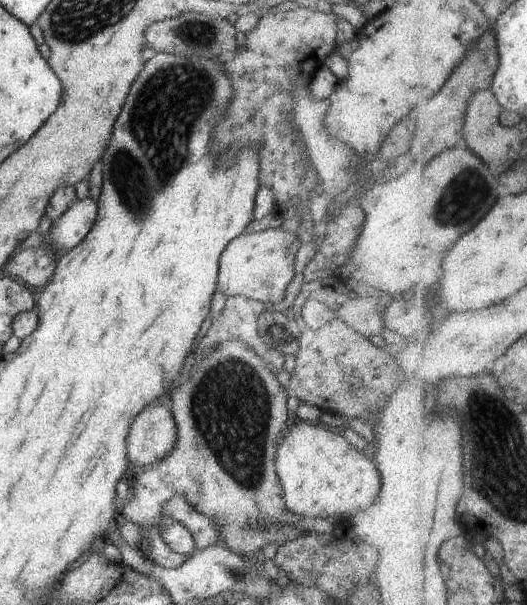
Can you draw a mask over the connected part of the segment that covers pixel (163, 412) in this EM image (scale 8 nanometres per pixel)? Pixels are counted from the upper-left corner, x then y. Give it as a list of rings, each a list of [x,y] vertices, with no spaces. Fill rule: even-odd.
[[[149,405],[137,421],[133,421],[127,451],[129,459],[137,465],[153,465],[171,453],[177,441],[177,427],[170,408],[163,405]]]

